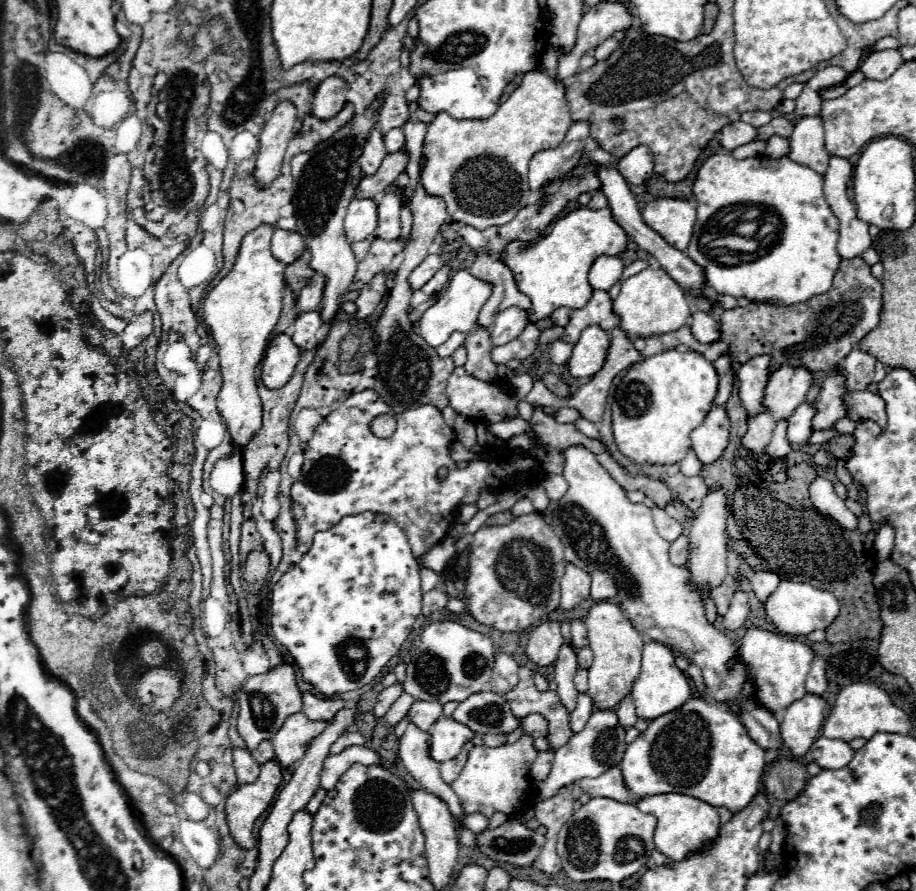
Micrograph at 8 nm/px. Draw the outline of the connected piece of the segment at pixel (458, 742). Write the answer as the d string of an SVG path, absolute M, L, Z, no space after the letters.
M440 718L430 728L430 756L436 762L452 760L460 754L462 746L474 736L470 728L464 728L464 724L452 720L452 718Z

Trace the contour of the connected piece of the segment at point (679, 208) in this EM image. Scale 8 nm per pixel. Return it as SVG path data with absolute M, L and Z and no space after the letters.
M656 198L646 204L642 218L670 246L686 250L696 224L696 206L684 198Z

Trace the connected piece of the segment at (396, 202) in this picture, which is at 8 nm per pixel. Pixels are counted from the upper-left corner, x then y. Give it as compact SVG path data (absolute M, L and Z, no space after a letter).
M384 192L378 198L378 228L374 236L394 240L400 236L400 198L392 192Z

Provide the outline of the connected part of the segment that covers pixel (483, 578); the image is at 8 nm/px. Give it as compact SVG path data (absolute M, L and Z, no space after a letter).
M538 512L518 516L506 526L482 526L472 540L468 610L478 622L500 632L526 630L558 608L564 568L564 546Z

